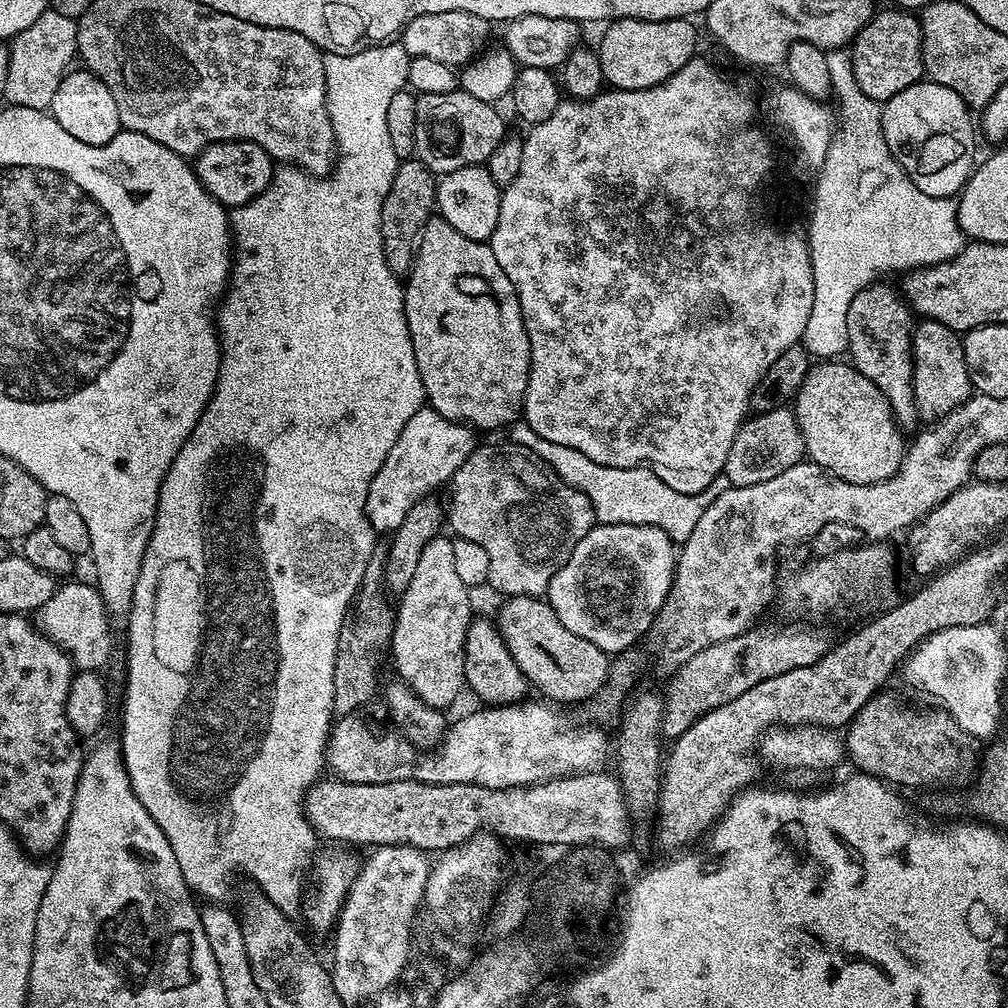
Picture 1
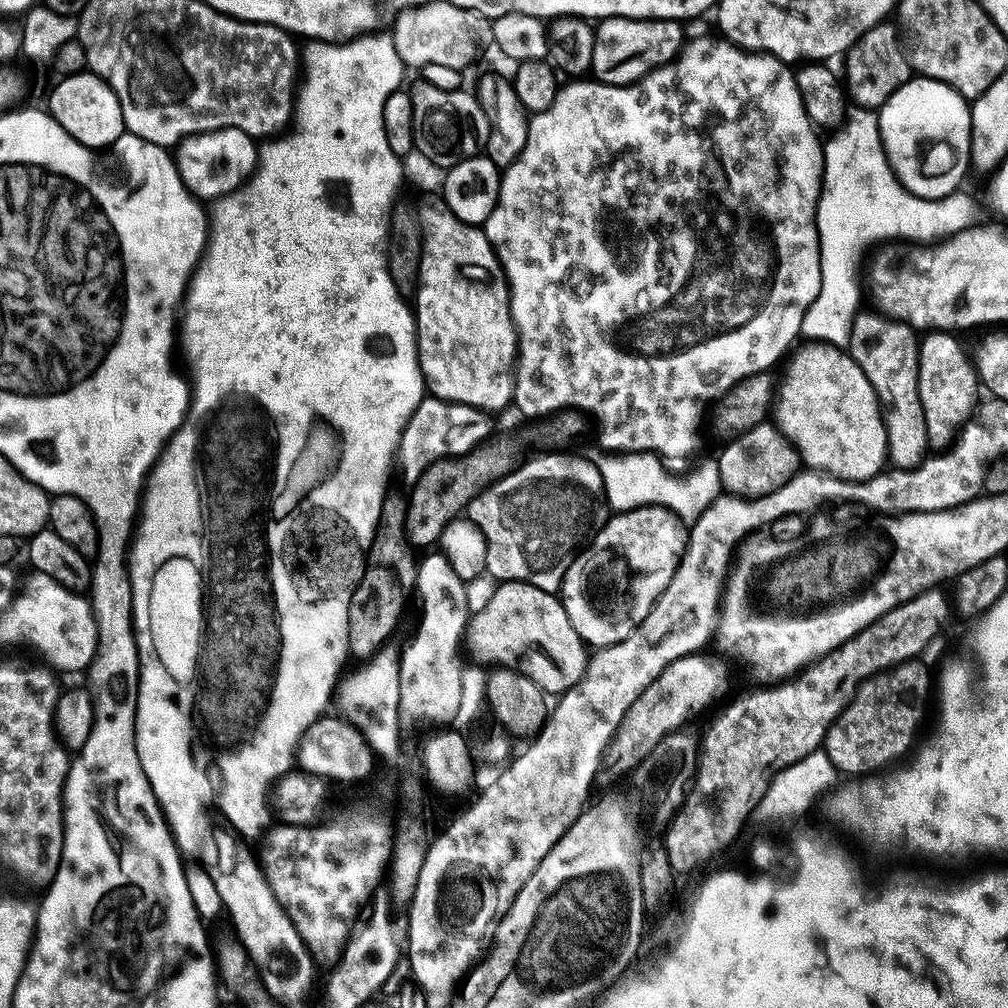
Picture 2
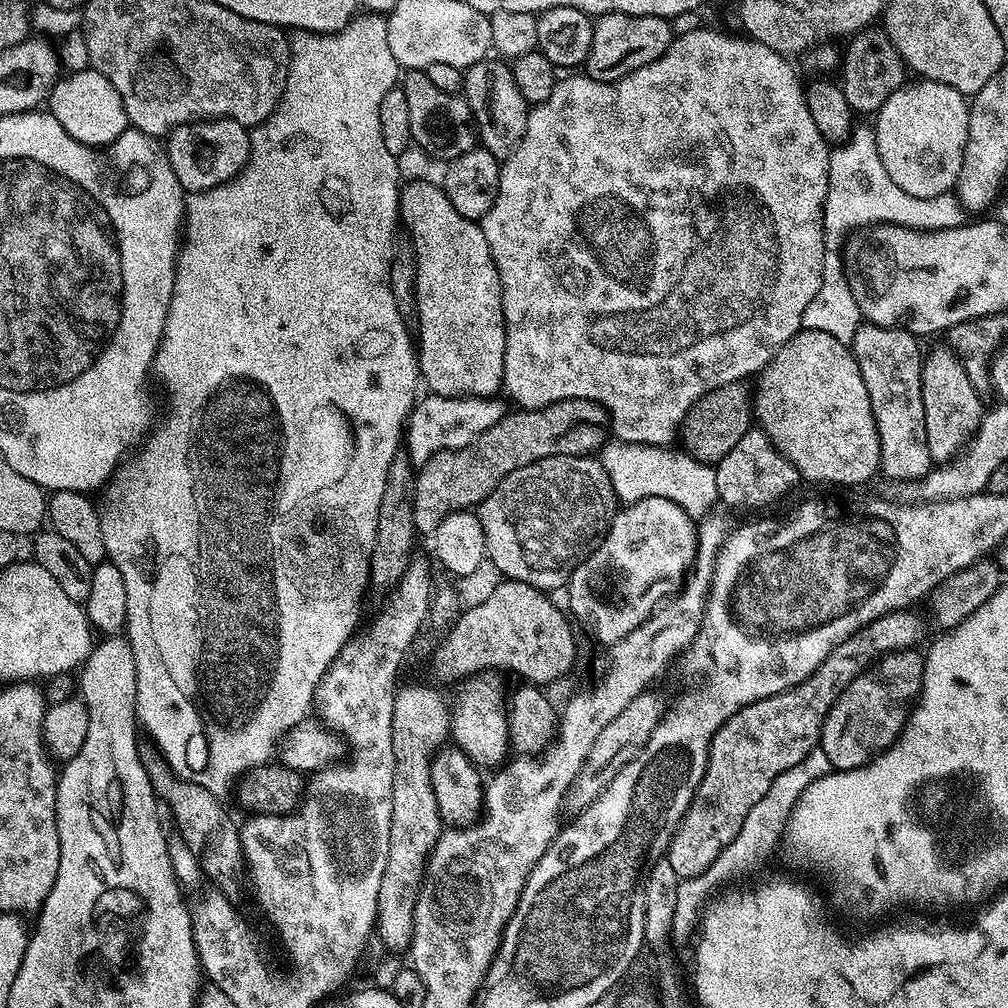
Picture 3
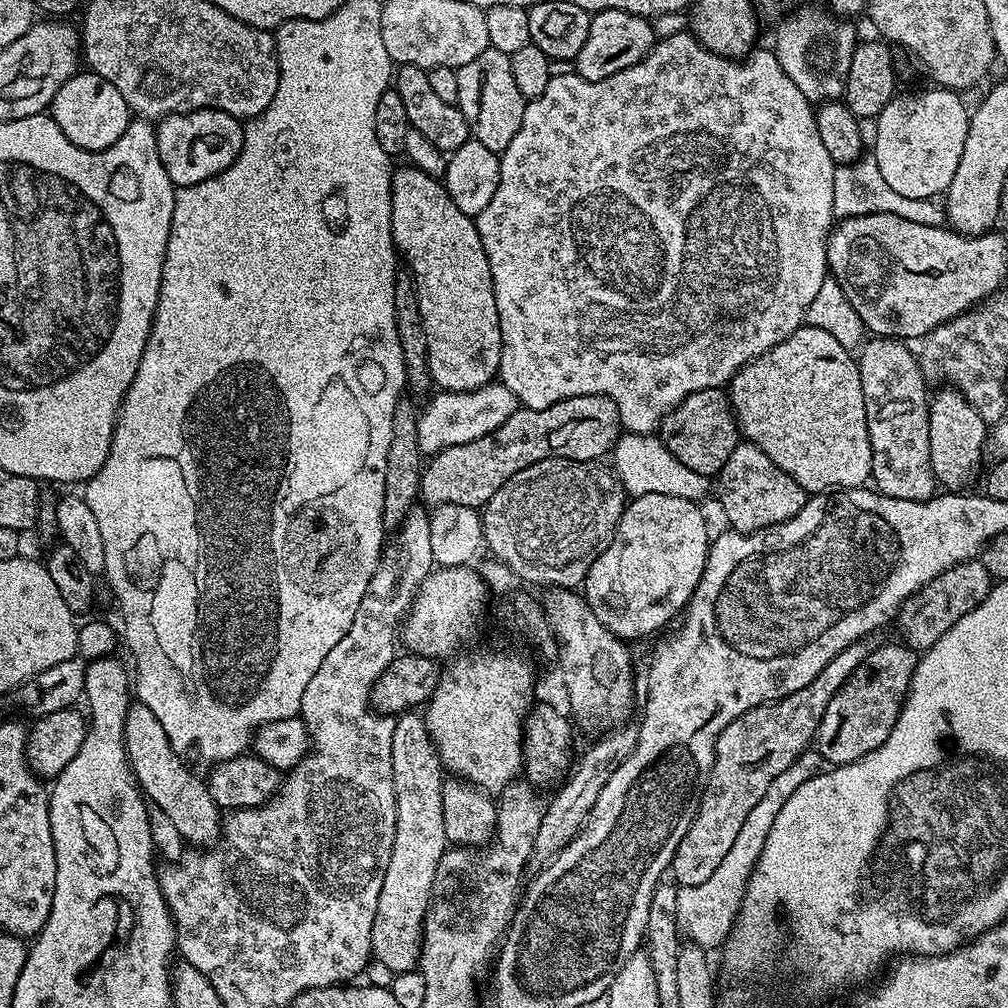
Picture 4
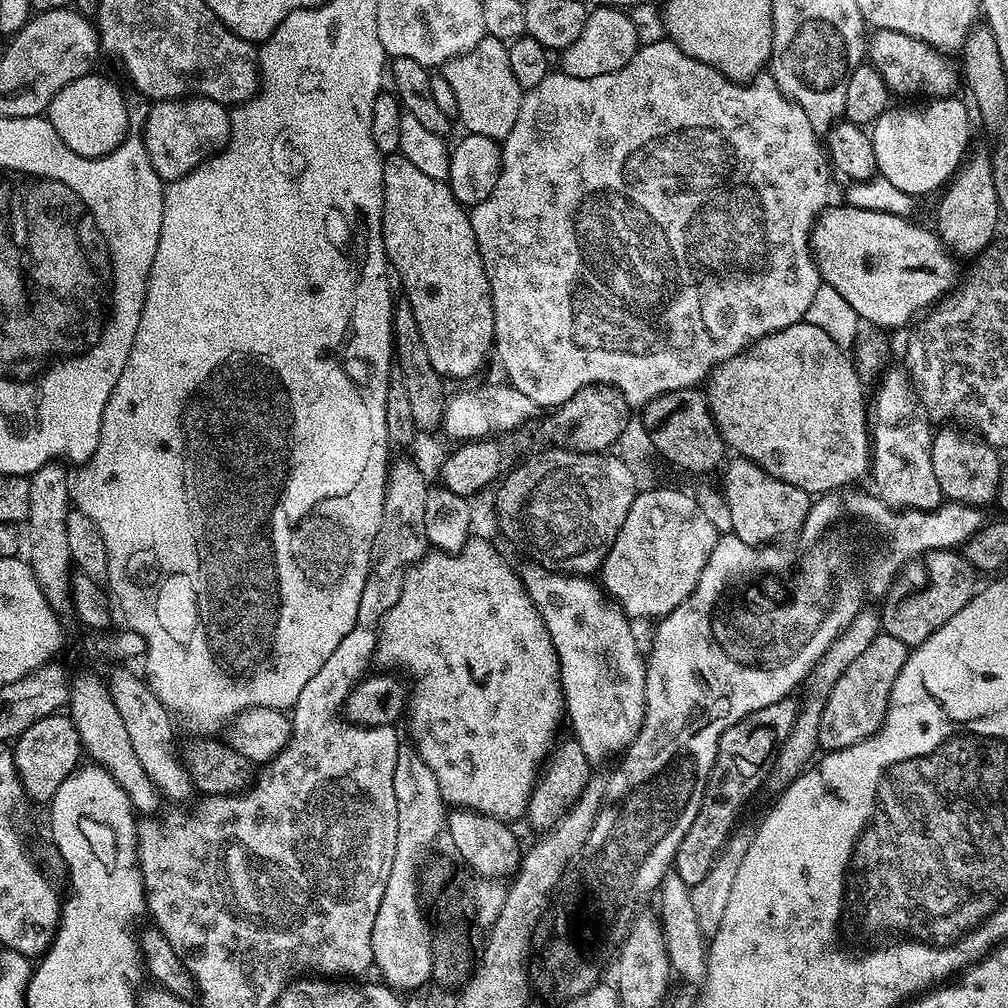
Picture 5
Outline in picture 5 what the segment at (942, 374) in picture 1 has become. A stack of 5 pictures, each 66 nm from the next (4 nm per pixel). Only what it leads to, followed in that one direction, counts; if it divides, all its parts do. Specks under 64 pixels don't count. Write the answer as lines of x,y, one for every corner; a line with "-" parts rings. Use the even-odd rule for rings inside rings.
944,426
932,437
930,462
934,465
934,478
938,478
938,486
942,490
944,500
957,504
975,504
985,506
992,504
996,499
998,478
1002,463
1001,453
985,444
979,438
971,440
960,432
955,432
955,427

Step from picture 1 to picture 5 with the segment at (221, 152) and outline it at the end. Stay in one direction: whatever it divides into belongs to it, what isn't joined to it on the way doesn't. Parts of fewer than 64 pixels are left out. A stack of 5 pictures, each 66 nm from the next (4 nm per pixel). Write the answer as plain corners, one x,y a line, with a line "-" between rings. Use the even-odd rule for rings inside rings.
205,96
161,100
148,108
142,135
154,170
161,180
171,182
181,180
186,173
193,172
199,164
203,164
205,153
215,154
228,145
232,139
232,118
225,105

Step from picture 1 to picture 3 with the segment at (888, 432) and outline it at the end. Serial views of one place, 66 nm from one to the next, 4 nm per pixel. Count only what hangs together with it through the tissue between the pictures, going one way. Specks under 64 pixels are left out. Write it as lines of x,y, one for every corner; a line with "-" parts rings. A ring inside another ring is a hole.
803,330
791,336
788,341
772,356
772,361
760,369
754,384
754,420
758,428
768,436
773,446
791,463
805,481
813,480
816,484
864,484
872,475
877,475
880,467
880,443
874,414
870,410
870,394
866,394
866,382
862,382
862,370
858,370
856,357
852,355
849,345
822,334
822,330

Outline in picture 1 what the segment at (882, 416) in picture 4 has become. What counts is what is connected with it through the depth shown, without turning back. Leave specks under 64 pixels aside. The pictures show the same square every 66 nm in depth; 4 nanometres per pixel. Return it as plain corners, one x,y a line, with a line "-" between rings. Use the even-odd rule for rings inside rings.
884,283
867,284
865,288
858,290
858,294
854,294
850,310
846,310
847,355
850,357
852,367
859,370
866,378
870,378
870,382
874,382
878,390
882,390
886,402
890,402
890,410
897,425
904,430
912,427
915,429
918,417
912,385
914,316
903,295

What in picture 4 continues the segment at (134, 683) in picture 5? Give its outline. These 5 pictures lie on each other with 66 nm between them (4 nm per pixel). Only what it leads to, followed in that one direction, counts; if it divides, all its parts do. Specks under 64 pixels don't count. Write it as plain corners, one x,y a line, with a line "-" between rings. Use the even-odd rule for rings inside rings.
134,702
124,727
124,745
129,764
145,797
165,811
185,841
196,848
210,848
222,836
222,812
213,800
203,777
198,778
176,754
166,737
166,730
146,705

